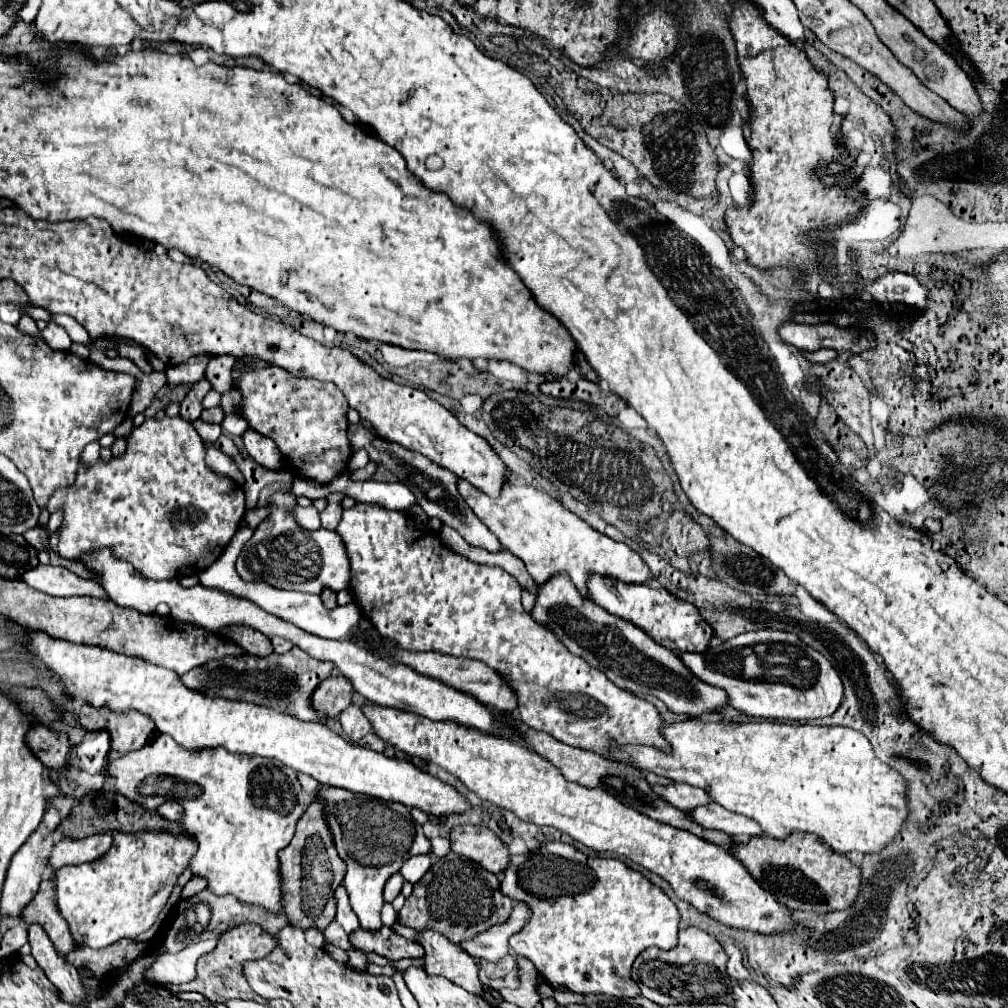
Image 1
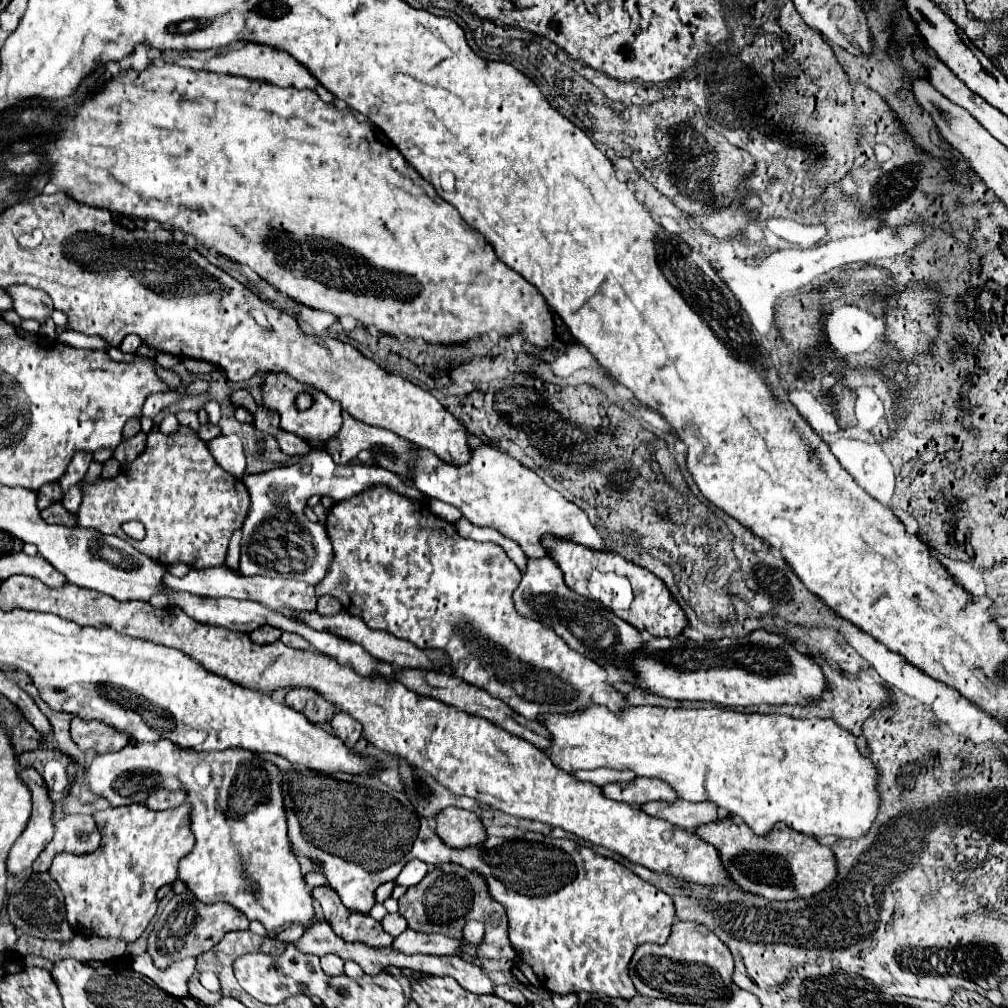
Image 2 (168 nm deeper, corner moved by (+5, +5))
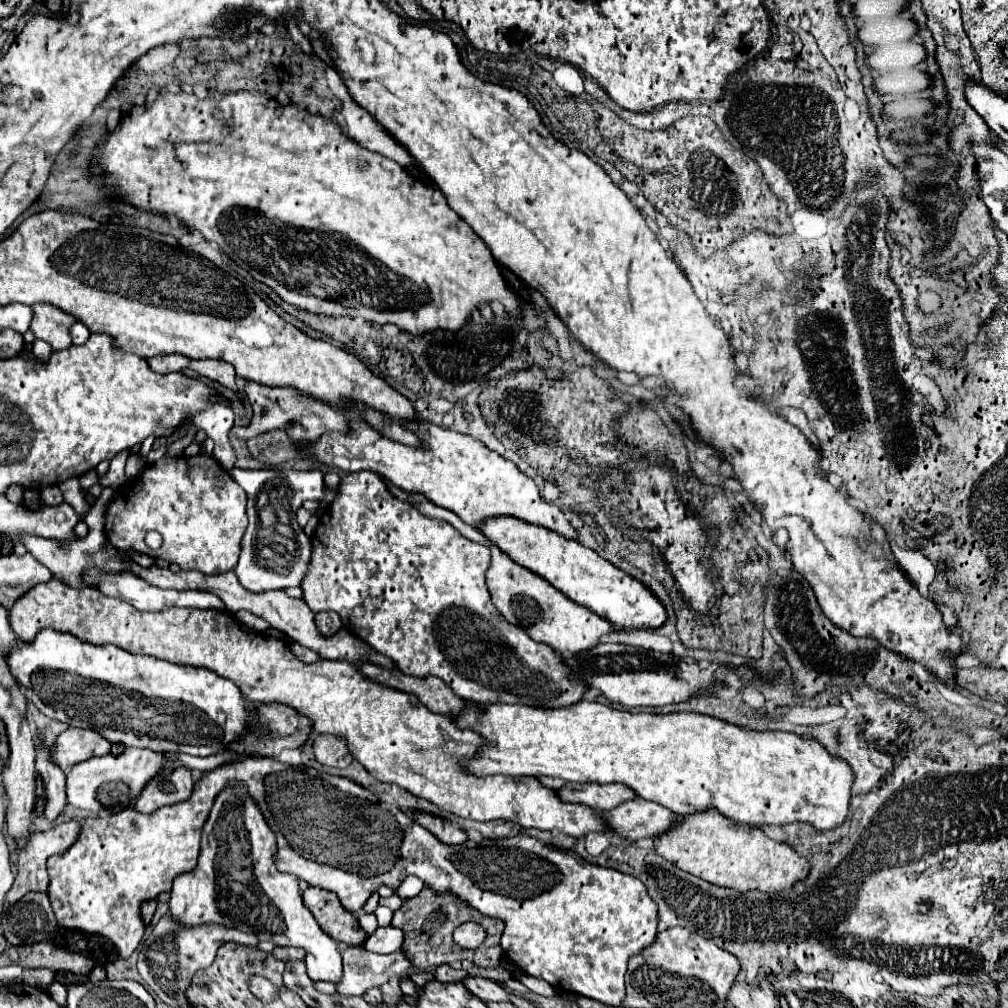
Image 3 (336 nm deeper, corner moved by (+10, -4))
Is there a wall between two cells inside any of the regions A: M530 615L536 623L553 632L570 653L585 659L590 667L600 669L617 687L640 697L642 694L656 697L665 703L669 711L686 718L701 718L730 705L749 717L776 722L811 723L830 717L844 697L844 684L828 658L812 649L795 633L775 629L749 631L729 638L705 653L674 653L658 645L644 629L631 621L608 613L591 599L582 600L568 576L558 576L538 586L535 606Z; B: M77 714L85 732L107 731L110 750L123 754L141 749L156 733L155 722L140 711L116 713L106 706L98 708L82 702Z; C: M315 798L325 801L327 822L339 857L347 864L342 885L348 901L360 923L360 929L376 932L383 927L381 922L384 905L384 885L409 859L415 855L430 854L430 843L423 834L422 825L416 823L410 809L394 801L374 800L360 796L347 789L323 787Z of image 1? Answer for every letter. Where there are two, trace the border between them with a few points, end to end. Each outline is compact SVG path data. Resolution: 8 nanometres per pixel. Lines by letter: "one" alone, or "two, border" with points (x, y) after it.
A: two, border (680, 654), (684, 664), (694, 674), (710, 684), (719, 686), (726, 693), (729, 704)
B: one
C: one

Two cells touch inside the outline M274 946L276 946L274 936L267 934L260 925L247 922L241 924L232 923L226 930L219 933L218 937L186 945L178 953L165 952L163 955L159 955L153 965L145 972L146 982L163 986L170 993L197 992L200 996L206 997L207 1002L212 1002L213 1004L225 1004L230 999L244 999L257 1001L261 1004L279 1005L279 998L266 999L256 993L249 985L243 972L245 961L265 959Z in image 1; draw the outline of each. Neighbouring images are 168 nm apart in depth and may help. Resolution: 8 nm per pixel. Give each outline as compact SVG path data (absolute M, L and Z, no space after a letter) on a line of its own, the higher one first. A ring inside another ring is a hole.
M241 923L225 933L216 943L215 949L199 957L196 964L196 975L192 981L183 984L163 984L170 993L197 992L206 997L207 1002L225 1004L230 999L257 1001L261 1004L279 1005L279 998L266 999L255 992L245 977L243 968L245 961L265 959L276 946L274 936L271 936L254 923Z
M232 923L226 930L219 933L218 937L186 945L178 953L165 952L159 955L145 972L146 982L162 986L163 984L183 984L192 981L196 975L196 964L199 957L215 949L216 943L222 939L223 935L237 926L238 923Z

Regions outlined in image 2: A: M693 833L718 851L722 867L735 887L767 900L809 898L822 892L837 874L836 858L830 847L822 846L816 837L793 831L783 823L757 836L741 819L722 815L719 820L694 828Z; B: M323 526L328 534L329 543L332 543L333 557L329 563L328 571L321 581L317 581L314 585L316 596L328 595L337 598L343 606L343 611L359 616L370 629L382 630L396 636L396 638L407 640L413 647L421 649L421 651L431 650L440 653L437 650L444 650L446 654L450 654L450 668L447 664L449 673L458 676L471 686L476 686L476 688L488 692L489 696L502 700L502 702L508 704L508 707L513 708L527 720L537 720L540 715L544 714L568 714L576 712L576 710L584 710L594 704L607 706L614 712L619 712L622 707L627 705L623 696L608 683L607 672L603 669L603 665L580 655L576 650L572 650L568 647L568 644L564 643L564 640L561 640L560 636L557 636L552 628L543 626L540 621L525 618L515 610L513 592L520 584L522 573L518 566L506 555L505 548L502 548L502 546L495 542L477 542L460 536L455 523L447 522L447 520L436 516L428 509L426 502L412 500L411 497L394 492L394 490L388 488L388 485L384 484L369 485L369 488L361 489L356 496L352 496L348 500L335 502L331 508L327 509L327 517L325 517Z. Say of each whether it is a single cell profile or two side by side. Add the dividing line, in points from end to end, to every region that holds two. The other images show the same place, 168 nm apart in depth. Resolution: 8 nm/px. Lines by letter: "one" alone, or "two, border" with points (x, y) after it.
A: one
B: one

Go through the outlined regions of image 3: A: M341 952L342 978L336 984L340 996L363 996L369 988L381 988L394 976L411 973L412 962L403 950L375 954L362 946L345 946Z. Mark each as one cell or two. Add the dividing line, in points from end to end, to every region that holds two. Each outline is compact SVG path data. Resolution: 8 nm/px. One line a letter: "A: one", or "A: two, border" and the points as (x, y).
A: one

